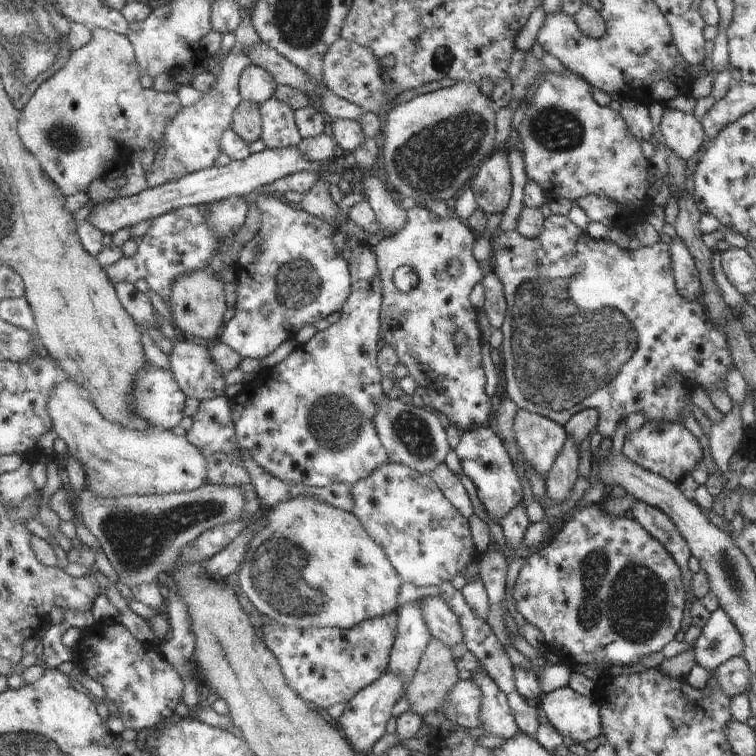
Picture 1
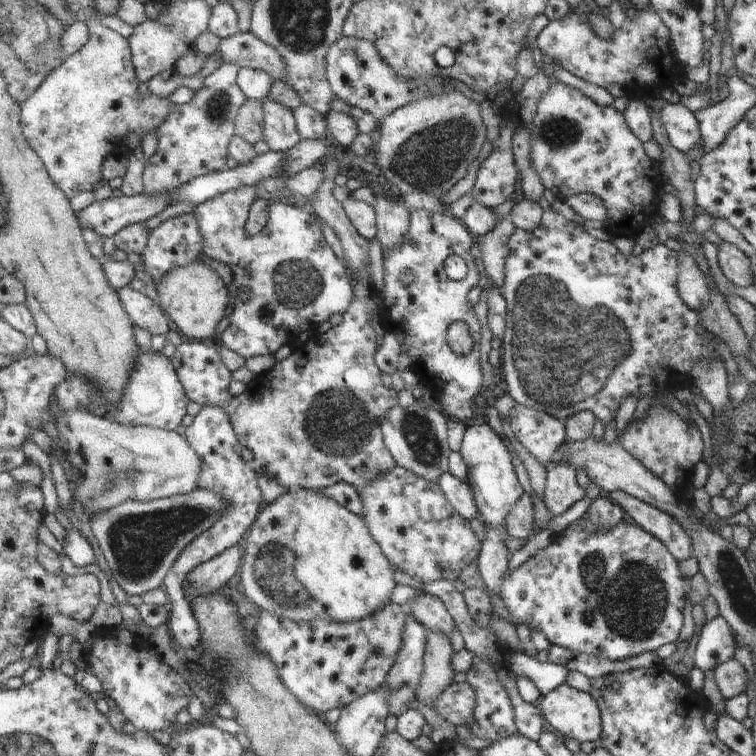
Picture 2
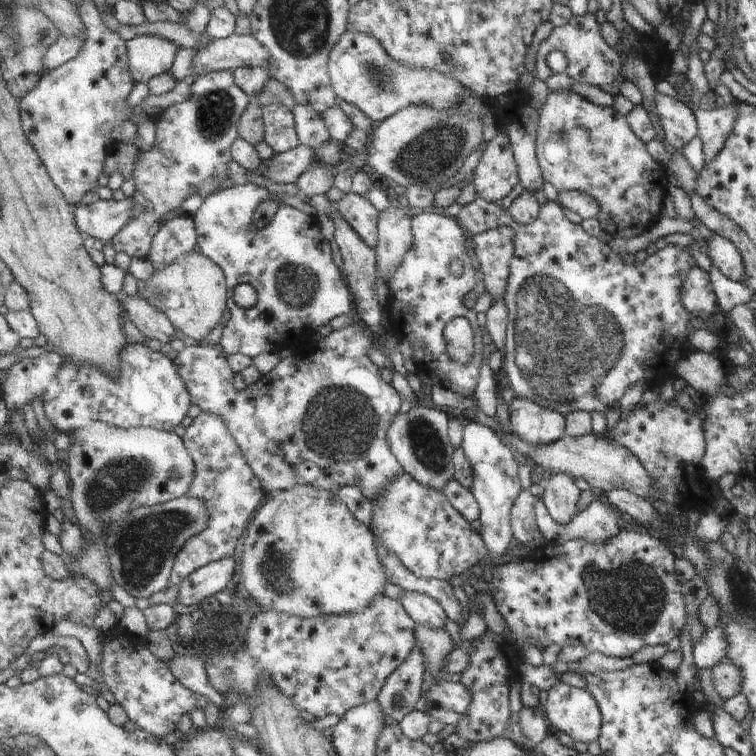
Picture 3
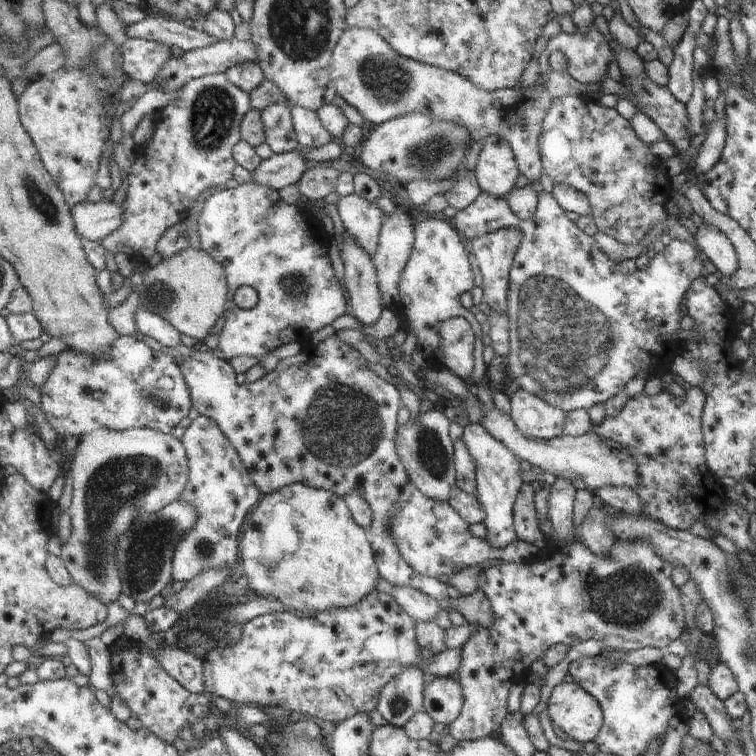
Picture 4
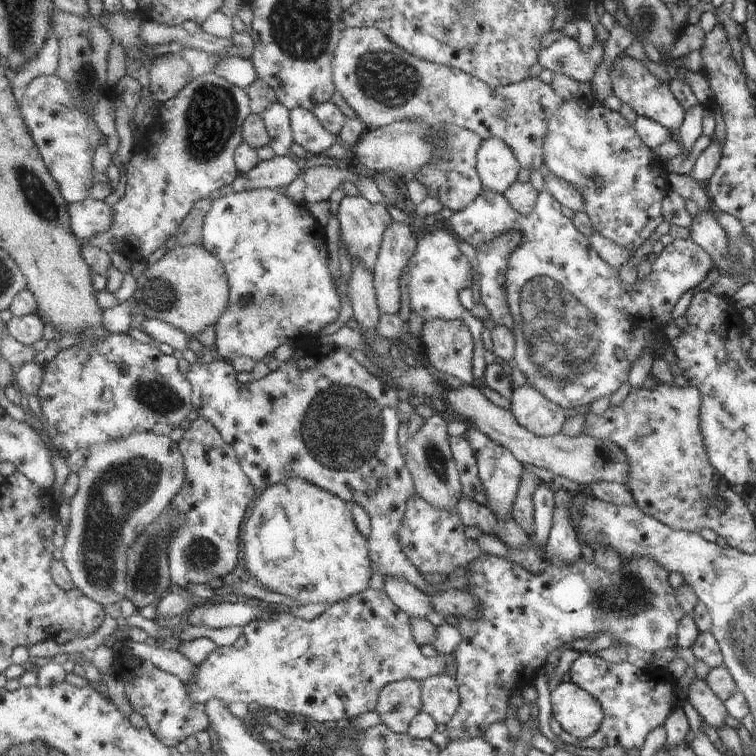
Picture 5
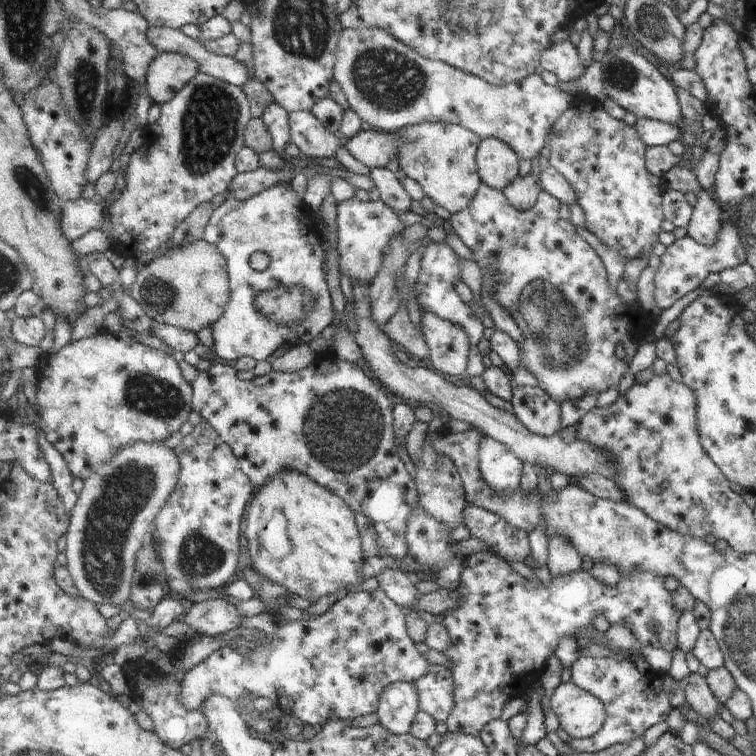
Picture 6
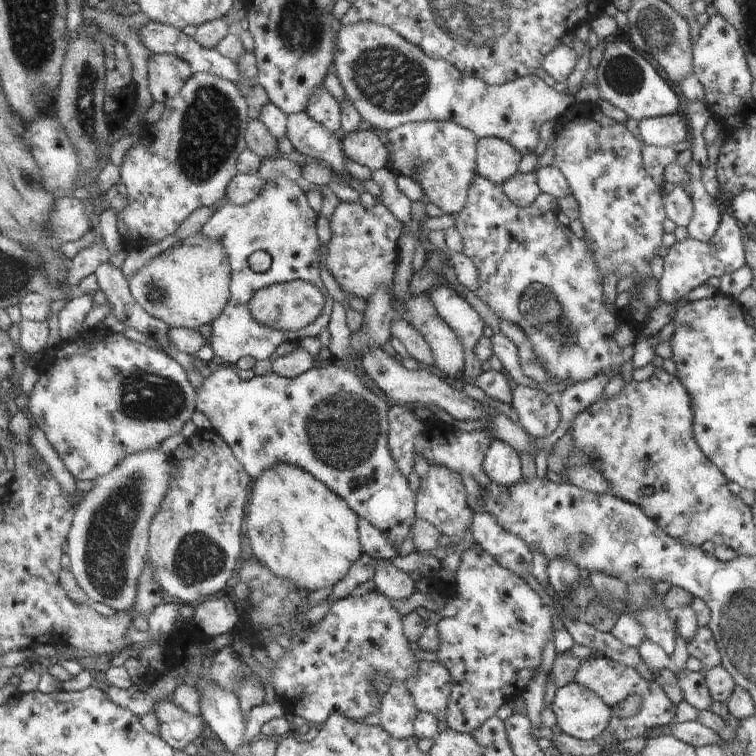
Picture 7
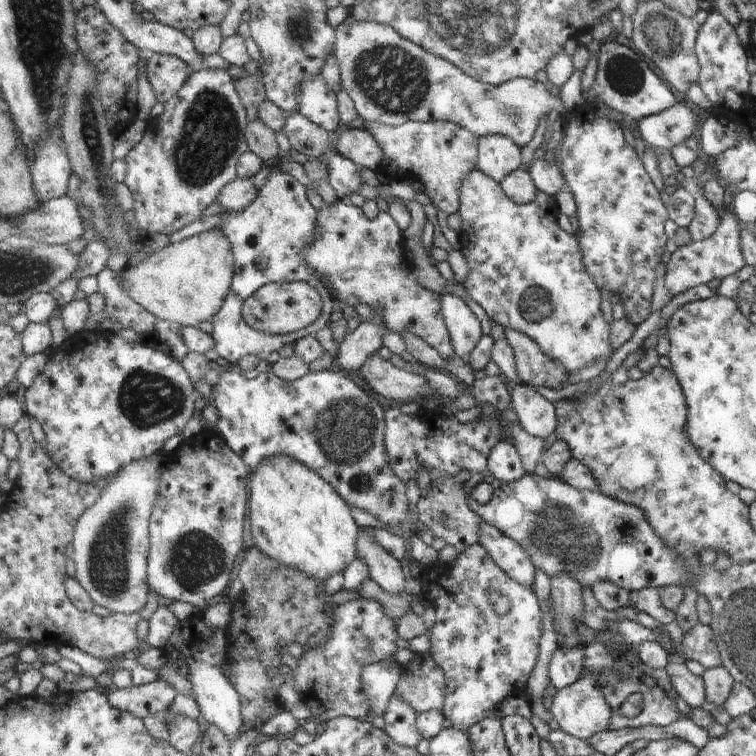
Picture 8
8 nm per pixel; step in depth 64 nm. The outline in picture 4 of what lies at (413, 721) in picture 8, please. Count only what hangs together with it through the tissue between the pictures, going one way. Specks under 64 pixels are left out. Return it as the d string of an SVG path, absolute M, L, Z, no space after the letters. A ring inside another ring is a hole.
M411 666L399 674L381 691L377 710L391 726L405 728L405 724L418 712L426 710L424 705L425 680L423 668Z

